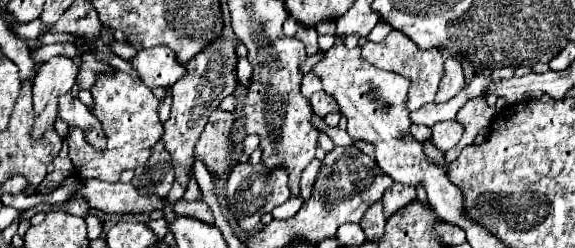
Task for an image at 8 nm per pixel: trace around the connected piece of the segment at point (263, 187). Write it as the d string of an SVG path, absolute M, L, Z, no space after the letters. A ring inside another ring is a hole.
M235 164L227 184L225 184L225 202L231 208L239 208L239 226L243 232L253 232L265 212L271 212L275 206L287 202L291 196L287 184L287 172L283 168L267 168L263 164Z

